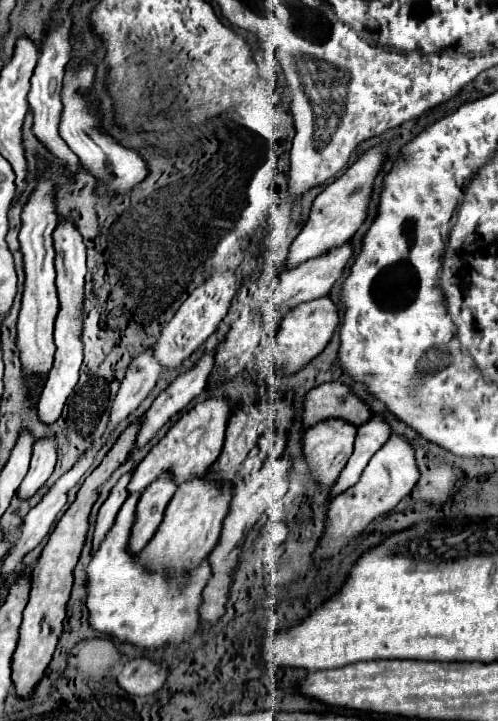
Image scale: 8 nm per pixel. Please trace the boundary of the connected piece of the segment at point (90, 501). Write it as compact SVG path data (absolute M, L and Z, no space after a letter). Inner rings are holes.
M141 419L133 421L115 441L115 445L111 447L111 451L105 455L105 459L101 461L101 465L85 479L85 483L81 485L77 499L73 501L73 505L65 511L65 515L59 519L55 531L49 535L49 541L35 565L35 571L31 575L31 593L29 593L29 603L23 611L23 623L21 623L21 635L19 635L19 647L13 655L13 685L19 697L27 697L33 687L41 681L51 655L57 647L57 639L61 635L61 627L63 627L63 619L65 619L65 605L69 601L71 595L71 585L73 585L73 569L77 565L79 553L83 549L87 531L89 531L89 515L91 515L91 507L95 505L97 497L99 497L99 487L111 477L111 473L121 467L131 451L135 449L135 439L139 435L139 427L141 427Z

